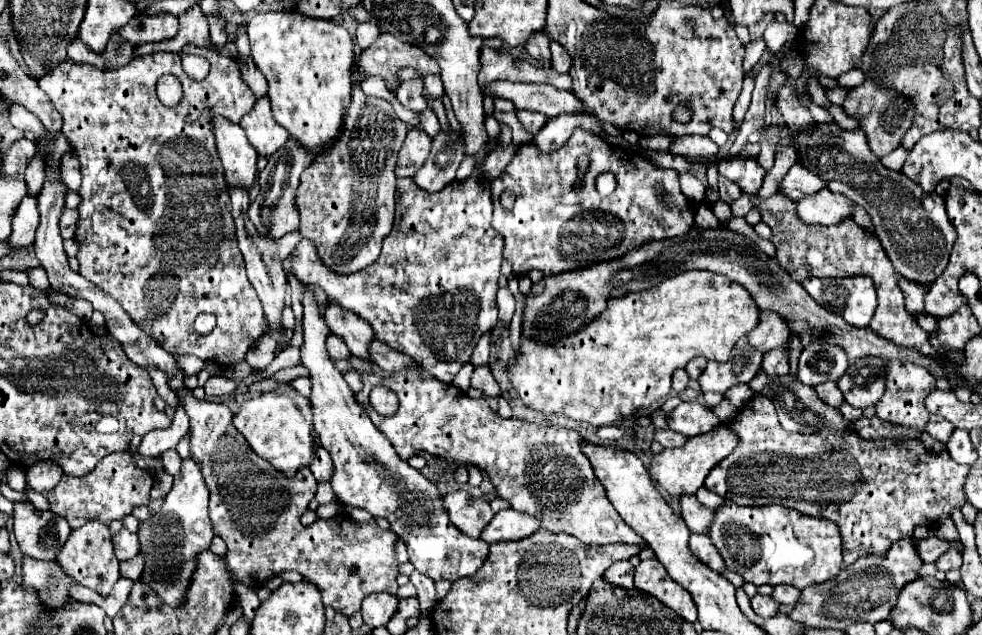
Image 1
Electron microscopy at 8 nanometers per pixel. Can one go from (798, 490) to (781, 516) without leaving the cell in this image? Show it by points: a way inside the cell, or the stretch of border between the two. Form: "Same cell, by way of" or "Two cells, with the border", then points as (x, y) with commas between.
Two cells, with the border (724, 500), (733, 500), (733, 503), (742, 506), (781, 504), (785, 507), (796, 509), (805, 515), (828, 519), (836, 523), (842, 539), (844, 566)

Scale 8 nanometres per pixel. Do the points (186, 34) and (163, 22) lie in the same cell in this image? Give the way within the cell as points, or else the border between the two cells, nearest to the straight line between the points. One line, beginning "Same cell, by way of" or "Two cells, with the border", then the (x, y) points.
Two cells, with the border (138, 46), (171, 40), (177, 34), (179, 29), (177, 16)

